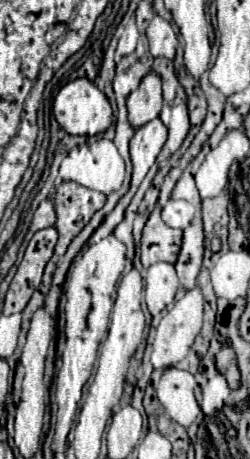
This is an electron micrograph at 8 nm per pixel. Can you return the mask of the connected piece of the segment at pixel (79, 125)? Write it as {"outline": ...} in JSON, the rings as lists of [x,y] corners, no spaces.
{"outline":[[[76,78],[60,88],[54,98],[54,116],[58,124],[74,136],[94,136],[104,132],[112,124],[112,108],[106,94],[90,80],[90,78]]]}

